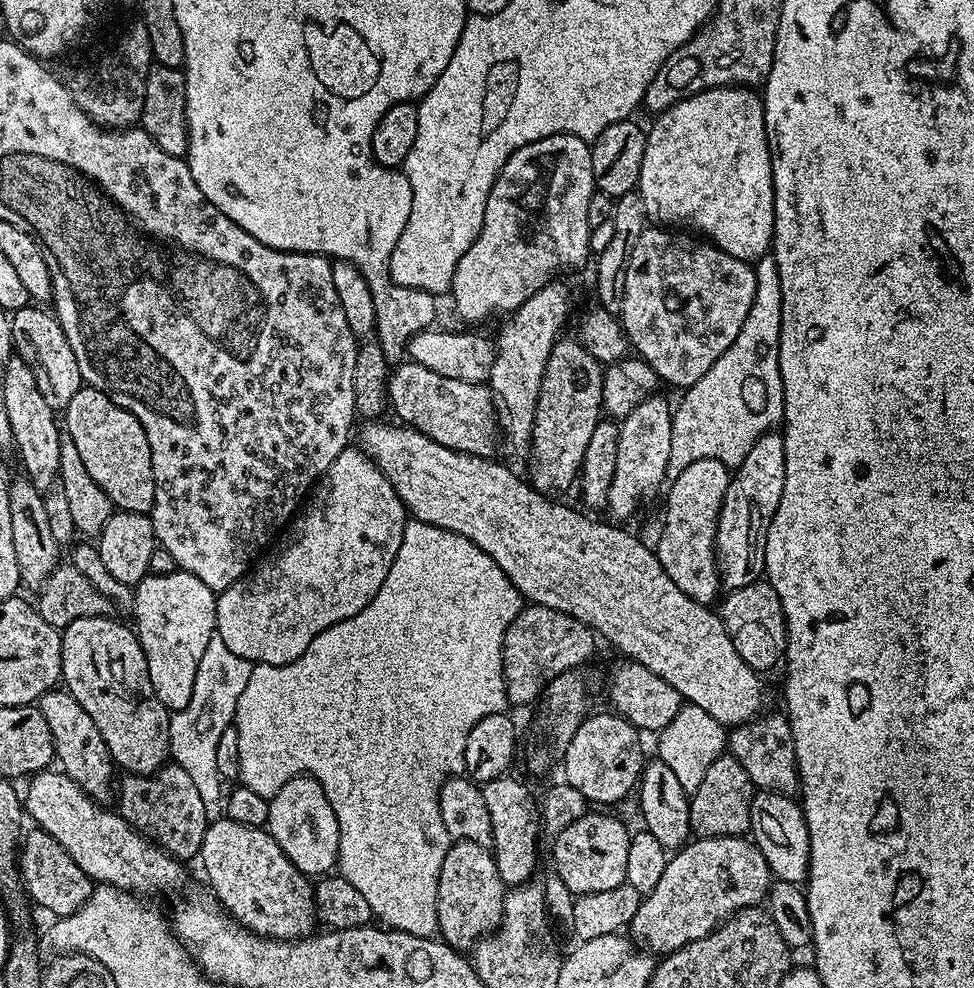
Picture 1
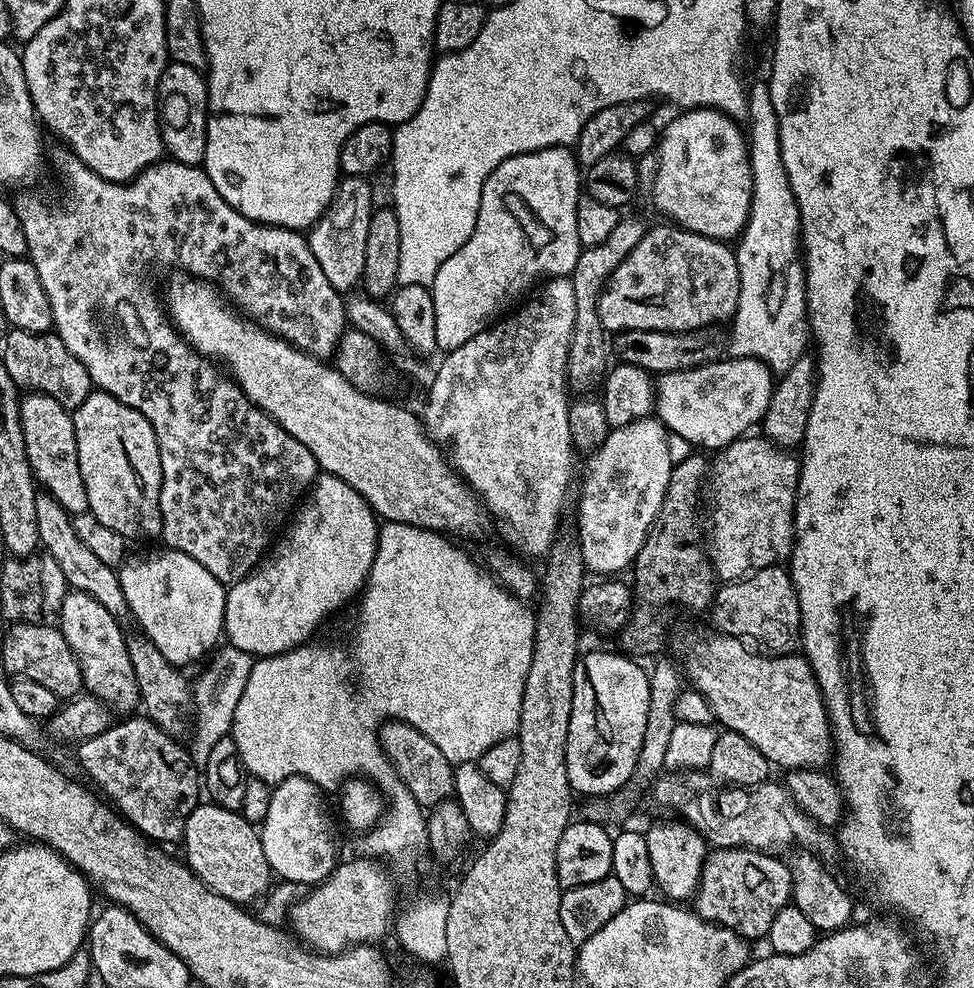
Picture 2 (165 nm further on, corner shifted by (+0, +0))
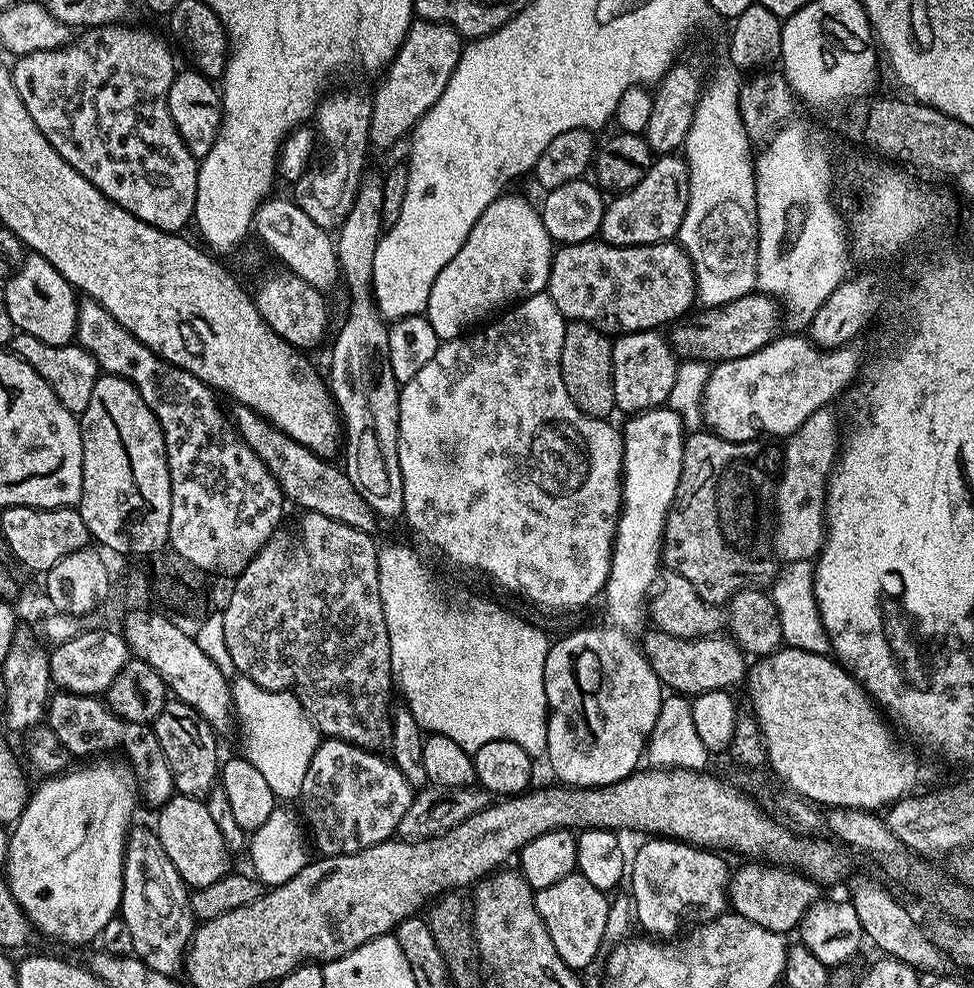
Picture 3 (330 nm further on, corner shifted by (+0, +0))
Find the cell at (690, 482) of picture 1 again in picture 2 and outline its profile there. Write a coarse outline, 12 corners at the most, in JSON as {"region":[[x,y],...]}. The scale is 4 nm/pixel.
{"region":[[745,434],[711,457],[717,581],[783,565],[799,459]]}

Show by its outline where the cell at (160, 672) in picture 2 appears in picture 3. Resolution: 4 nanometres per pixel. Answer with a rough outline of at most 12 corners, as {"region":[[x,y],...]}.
{"region":[[169,699],[154,731],[179,795],[207,801],[217,733]]}

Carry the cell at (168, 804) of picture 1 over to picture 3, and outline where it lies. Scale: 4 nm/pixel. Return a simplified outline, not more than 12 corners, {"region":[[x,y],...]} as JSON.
{"region":[[63,690],[46,724],[73,757],[121,748],[143,803],[172,799],[170,766],[149,725],[103,699]]}

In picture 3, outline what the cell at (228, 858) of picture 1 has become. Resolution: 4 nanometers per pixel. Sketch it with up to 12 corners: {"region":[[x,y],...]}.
{"region":[[176,794],[154,830],[189,889],[230,872],[205,801]]}

